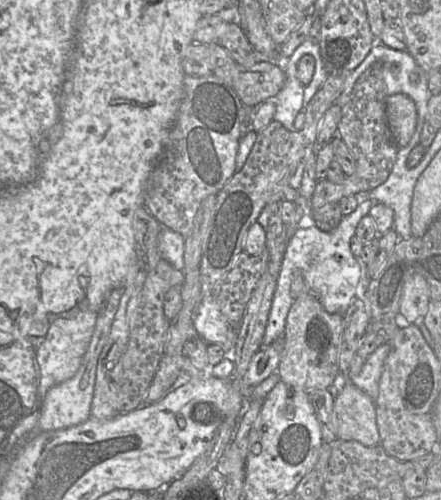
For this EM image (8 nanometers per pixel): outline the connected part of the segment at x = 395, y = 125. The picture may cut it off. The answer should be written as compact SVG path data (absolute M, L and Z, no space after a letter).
M393 94L386 98L387 122L391 136L399 148L411 140L416 124L417 109L414 101L406 94Z

